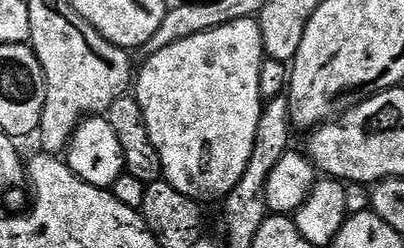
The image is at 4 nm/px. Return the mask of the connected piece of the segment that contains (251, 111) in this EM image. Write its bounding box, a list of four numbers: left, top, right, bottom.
[135,17,266,203]

